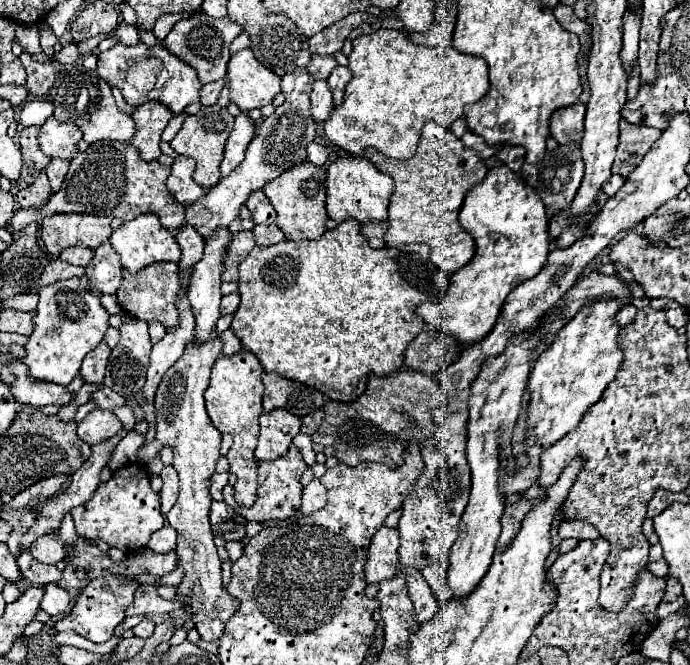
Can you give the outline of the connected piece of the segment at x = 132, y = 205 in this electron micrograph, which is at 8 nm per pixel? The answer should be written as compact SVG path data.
M100 141L90 145L84 153L78 153L70 161L68 175L64 179L64 185L58 193L52 193L52 197L40 207L40 209L18 209L12 217L12 231L24 229L28 223L40 223L44 217L54 213L88 213L88 215L112 215L122 221L132 221L142 213L156 213L164 229L180 229L184 225L184 207L170 195L166 187L166 179L170 175L168 167L162 167L158 161L142 161L138 155L138 149L130 143L120 141Z

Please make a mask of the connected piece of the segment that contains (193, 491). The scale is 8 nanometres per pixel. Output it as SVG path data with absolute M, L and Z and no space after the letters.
M212 333L210 341L200 347L190 343L180 361L176 361L164 375L154 401L156 439L172 449L174 453L172 467L180 477L178 503L168 511L168 525L178 531L178 547L176 547L178 567L184 571L182 583L176 587L174 601L184 603L184 609L190 613L194 625L204 619L220 619L226 623L238 609L238 601L228 597L228 593L222 589L220 579L222 561L216 553L216 545L212 541L214 535L208 521L212 503L212 497L208 493L208 481L220 457L218 449L222 435L212 425L204 409L204 391L208 387L210 369L218 357L220 357L220 339L216 333Z

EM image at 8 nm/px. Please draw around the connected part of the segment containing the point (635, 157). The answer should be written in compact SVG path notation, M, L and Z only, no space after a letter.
M620 119L620 143L612 165L612 173L620 173L622 177L628 177L658 137L660 137L658 129L646 125L632 125Z

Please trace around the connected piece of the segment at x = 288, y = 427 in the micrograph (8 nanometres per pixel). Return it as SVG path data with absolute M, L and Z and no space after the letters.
M284 409L262 413L260 415L260 437L258 437L258 447L254 451L254 457L258 461L278 459L280 455L288 451L292 439L298 435L298 429L300 429L300 417Z

